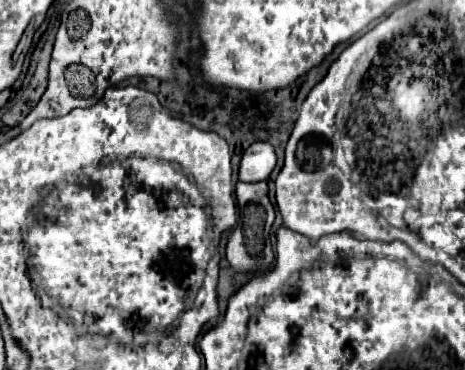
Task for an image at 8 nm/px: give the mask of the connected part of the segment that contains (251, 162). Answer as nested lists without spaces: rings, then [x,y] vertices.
[[[255,142],[251,144],[241,160],[239,180],[241,182],[261,182],[267,180],[277,164],[275,150],[269,142]]]

